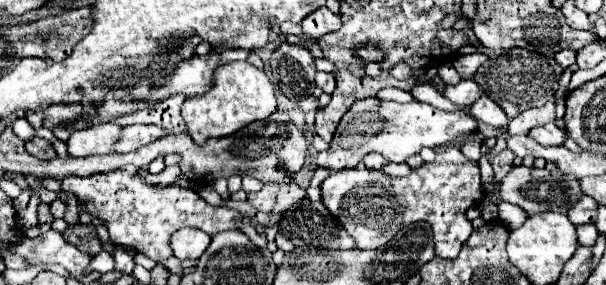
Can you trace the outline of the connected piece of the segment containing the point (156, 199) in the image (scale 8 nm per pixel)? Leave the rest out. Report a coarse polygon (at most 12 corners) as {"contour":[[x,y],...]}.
{"contour":[[136,168],[68,176],[110,240],[156,264],[184,226],[242,228],[194,190],[148,186]]}

